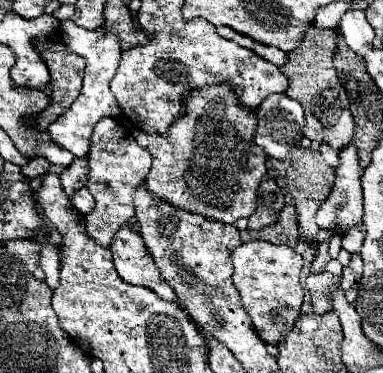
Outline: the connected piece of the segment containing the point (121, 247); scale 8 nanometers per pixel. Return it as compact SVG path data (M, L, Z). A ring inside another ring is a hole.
M129 226L119 228L111 242L111 252L115 268L125 282L145 286L165 300L179 302L171 286L159 276L151 254L143 246L143 238L135 230L131 230Z

